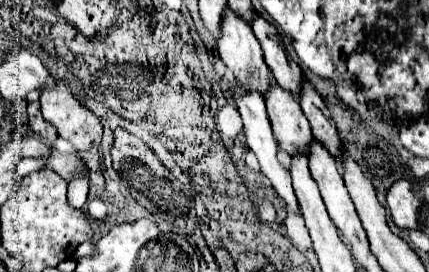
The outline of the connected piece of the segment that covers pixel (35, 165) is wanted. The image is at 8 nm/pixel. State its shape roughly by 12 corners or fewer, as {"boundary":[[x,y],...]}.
{"boundary":[[50,157],[22,159],[16,167],[17,181],[32,171],[48,167]]}

